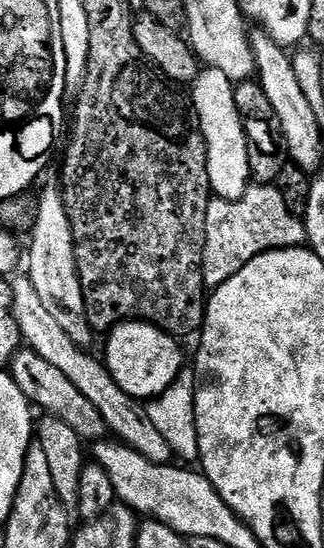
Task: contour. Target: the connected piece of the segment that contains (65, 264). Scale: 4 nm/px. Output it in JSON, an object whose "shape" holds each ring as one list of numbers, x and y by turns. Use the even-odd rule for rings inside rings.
{"shape":[[59,188,48,189,40,197,40,210,32,225,32,246,26,249,26,276,38,291,38,299,46,306,46,311,58,319,66,335,83,339,93,336,94,330,88,324,84,306,84,288,80,285,80,272,76,270,76,240,72,234,72,224,64,206,64,195]]}

